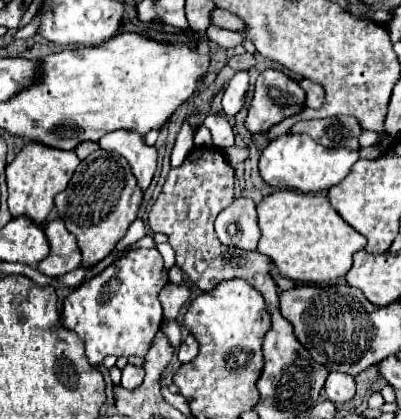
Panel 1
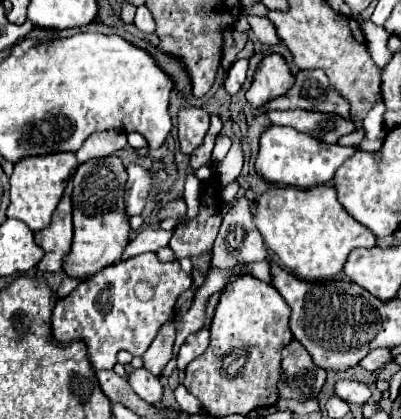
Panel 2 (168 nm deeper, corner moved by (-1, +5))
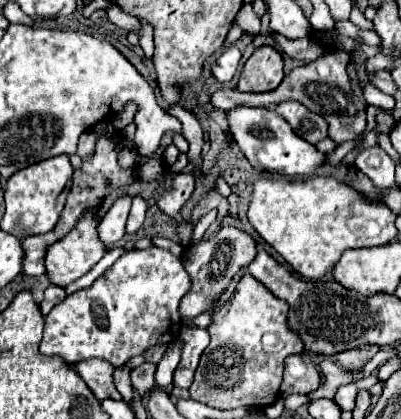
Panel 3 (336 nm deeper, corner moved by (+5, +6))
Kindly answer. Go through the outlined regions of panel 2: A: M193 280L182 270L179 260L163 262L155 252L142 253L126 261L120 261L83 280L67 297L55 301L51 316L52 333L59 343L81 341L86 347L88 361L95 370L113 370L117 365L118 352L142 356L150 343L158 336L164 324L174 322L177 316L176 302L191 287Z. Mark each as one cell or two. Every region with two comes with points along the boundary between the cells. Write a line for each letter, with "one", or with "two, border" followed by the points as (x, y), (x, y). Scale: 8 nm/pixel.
A: one

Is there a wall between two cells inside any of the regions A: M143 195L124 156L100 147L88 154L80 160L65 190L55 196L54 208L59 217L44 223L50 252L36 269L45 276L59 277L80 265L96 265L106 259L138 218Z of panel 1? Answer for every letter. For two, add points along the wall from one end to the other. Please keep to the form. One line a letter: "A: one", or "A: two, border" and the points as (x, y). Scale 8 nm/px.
A: two, border (60, 217), (65, 227), (76, 240), (82, 264)

